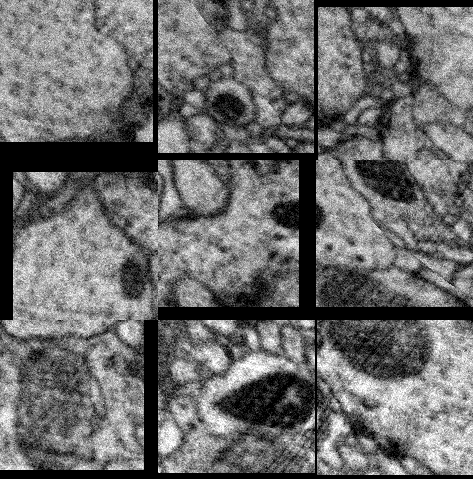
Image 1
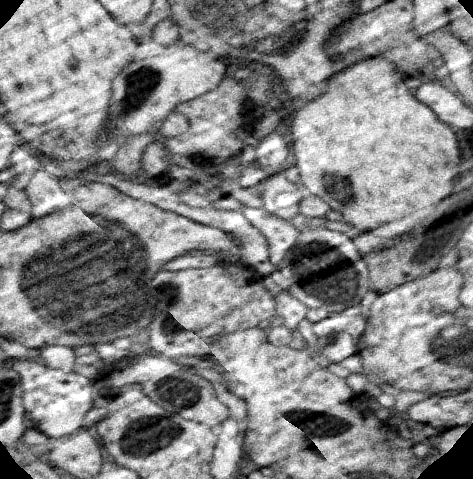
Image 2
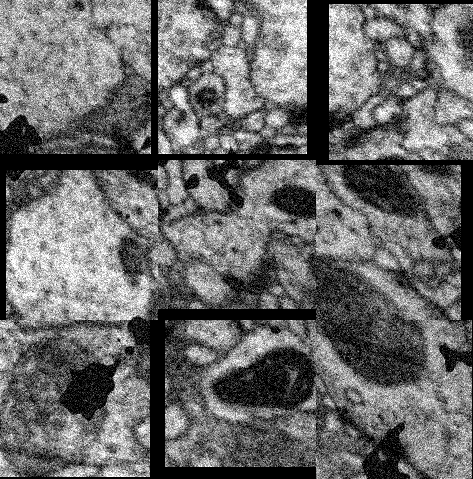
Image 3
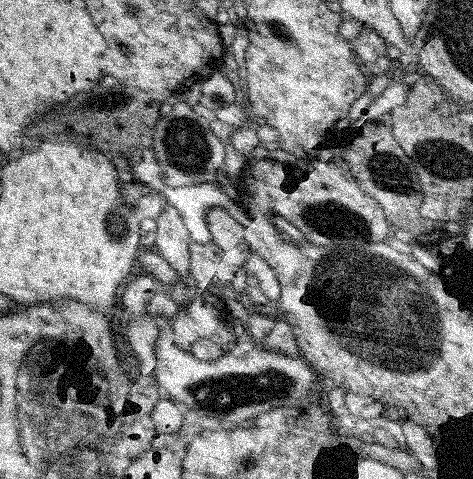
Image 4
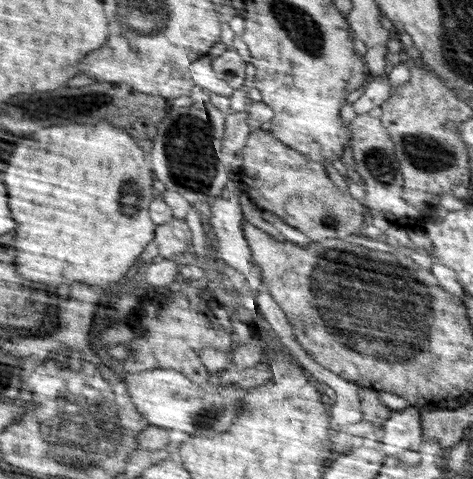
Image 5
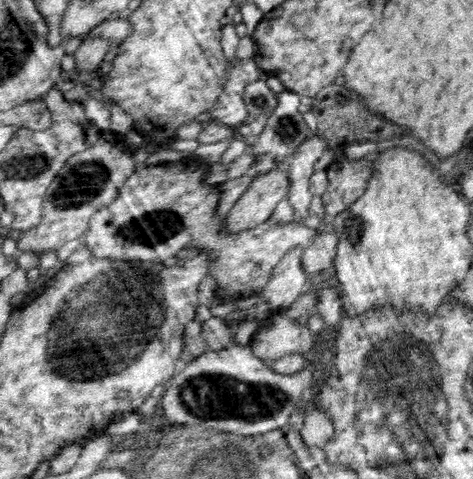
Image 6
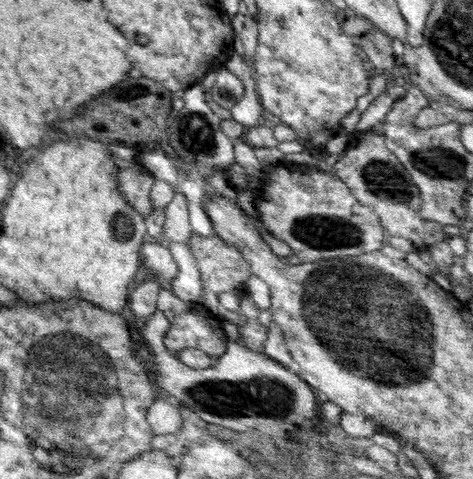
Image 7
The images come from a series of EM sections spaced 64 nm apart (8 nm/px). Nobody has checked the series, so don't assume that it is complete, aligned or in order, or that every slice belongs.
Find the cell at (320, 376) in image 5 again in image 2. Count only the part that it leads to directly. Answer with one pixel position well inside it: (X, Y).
(46, 195)

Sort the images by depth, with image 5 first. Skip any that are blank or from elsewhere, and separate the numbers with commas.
5, 2, 4, 7, 6, 3, 1

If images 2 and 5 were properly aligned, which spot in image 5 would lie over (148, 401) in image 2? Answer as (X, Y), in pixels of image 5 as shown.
(407, 180)

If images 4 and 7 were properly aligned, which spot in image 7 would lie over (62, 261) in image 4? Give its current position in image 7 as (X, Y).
(72, 253)

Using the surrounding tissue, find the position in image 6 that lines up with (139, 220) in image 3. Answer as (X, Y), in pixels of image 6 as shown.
(345, 203)

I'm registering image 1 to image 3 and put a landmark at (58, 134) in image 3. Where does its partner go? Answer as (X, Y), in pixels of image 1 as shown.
(61, 133)

